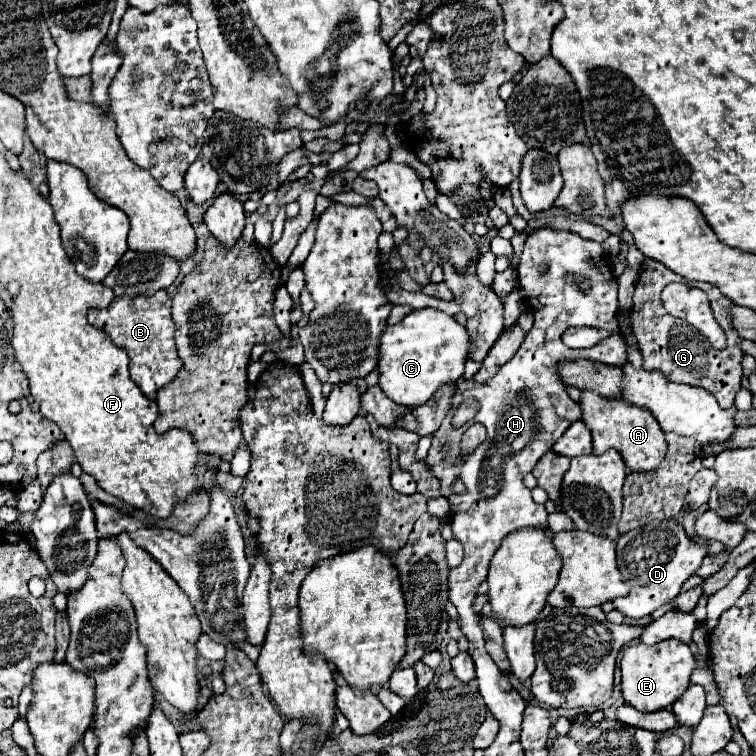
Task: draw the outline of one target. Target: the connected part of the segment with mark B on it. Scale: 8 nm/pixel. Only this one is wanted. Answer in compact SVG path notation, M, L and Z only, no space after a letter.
M159 290L153 296L135 296L135 298L121 296L115 298L107 308L91 308L89 322L105 330L111 336L113 344L129 354L131 380L149 398L155 396L153 392L169 384L183 368L183 360L179 358L173 340L175 324L171 320L171 300L165 290Z

